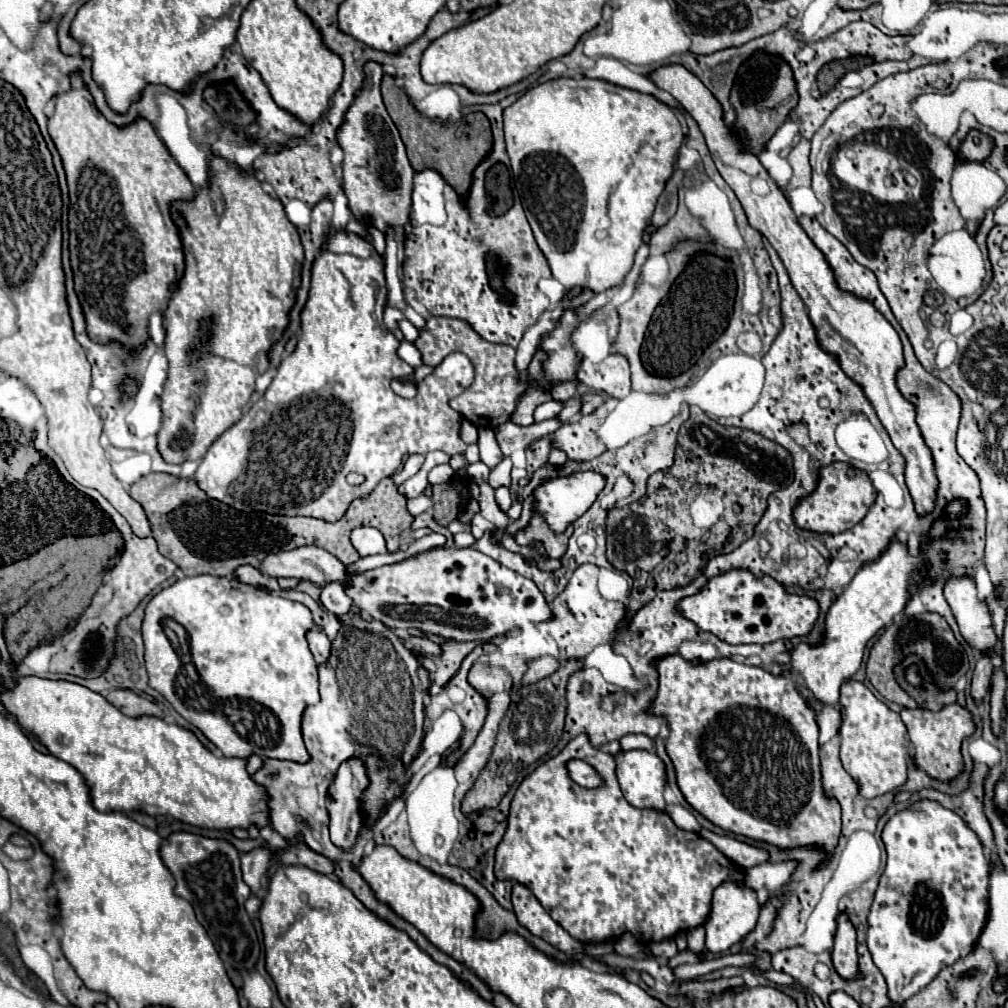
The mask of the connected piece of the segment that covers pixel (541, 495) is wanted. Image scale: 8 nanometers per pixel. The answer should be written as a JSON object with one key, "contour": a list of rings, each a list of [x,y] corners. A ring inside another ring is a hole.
{"contour":[[[578,471],[570,475],[552,475],[544,479],[536,489],[534,489],[534,513],[544,517],[546,523],[554,533],[564,533],[566,527],[574,525],[578,517],[582,517],[592,503],[598,499],[600,491],[606,485],[606,477],[596,471]]]}

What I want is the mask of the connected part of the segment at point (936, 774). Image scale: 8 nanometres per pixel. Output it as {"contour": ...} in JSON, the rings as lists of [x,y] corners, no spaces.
{"contour":[[[954,703],[944,705],[940,711],[900,711],[900,717],[908,729],[908,737],[914,745],[914,763],[920,767],[928,777],[936,781],[952,781],[964,771],[964,759],[960,753],[960,745],[976,731],[976,723],[972,713]]]}

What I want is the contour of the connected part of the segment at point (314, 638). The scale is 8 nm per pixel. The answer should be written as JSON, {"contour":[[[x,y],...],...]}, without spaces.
{"contour":[[[310,629],[306,633],[306,639],[310,643],[310,651],[316,659],[316,663],[326,663],[326,659],[330,657],[330,639],[326,637],[326,633],[318,631],[318,629]]]}

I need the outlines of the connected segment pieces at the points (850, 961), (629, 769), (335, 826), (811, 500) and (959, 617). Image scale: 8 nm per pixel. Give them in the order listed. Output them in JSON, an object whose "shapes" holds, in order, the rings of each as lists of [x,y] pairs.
{"shapes":[[[[846,913],[838,915],[838,931],[832,947],[832,963],[842,979],[856,979],[860,973],[858,953],[856,953],[856,929]]],[[[620,751],[616,759],[616,779],[626,801],[634,807],[648,807],[662,811],[664,803],[664,763],[656,753],[648,751]]],[[[348,759],[338,769],[330,787],[332,799],[326,805],[330,811],[330,837],[334,845],[346,851],[356,843],[362,827],[364,817],[358,809],[358,801],[366,785],[368,779],[362,763],[358,763],[358,759]]],[[[830,463],[818,471],[816,489],[796,503],[792,517],[796,527],[804,531],[836,535],[846,529],[852,529],[858,521],[862,521],[876,497],[878,497],[878,491],[874,489],[872,479],[866,471],[854,469],[848,463]]],[[[950,579],[944,587],[944,595],[952,613],[960,625],[960,631],[968,645],[984,653],[996,645],[996,633],[992,627],[990,613],[984,601],[978,599],[976,585],[972,579]]]]}

